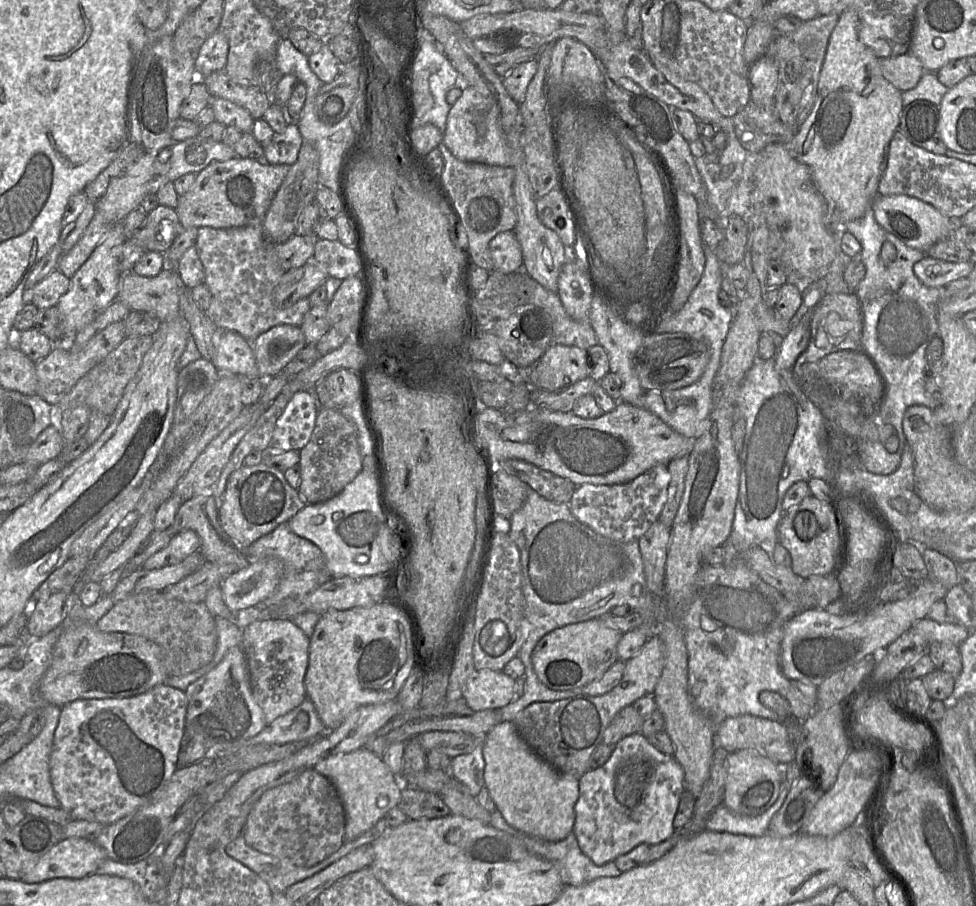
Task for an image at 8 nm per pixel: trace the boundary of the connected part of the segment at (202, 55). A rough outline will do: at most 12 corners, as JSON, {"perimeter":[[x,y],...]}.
{"perimeter":[[217,31],[194,57],[197,79],[224,69],[228,40]]}

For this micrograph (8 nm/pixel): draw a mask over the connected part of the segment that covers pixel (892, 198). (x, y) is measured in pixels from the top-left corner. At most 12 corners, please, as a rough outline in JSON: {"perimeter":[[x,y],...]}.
{"perimeter":[[878,195],[877,223],[907,246],[926,252],[952,219],[907,195]]}

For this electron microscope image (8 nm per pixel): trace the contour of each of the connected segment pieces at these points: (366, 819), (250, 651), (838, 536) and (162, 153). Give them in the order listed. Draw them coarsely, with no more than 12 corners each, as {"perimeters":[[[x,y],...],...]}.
{"perimeters":[[[359,749],[313,770],[336,788],[343,842],[396,808],[401,783]],[[291,620],[243,629],[266,724],[307,698],[310,638]],[[812,494],[784,513],[777,542],[802,578],[838,573],[840,512]],[[197,136],[145,152],[95,201],[115,225],[145,196],[236,156]]]}

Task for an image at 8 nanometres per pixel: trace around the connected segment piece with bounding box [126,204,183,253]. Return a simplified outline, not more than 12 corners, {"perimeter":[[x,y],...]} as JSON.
{"perimeter":[[159,204],[132,239],[164,253],[182,230],[176,209]]}

